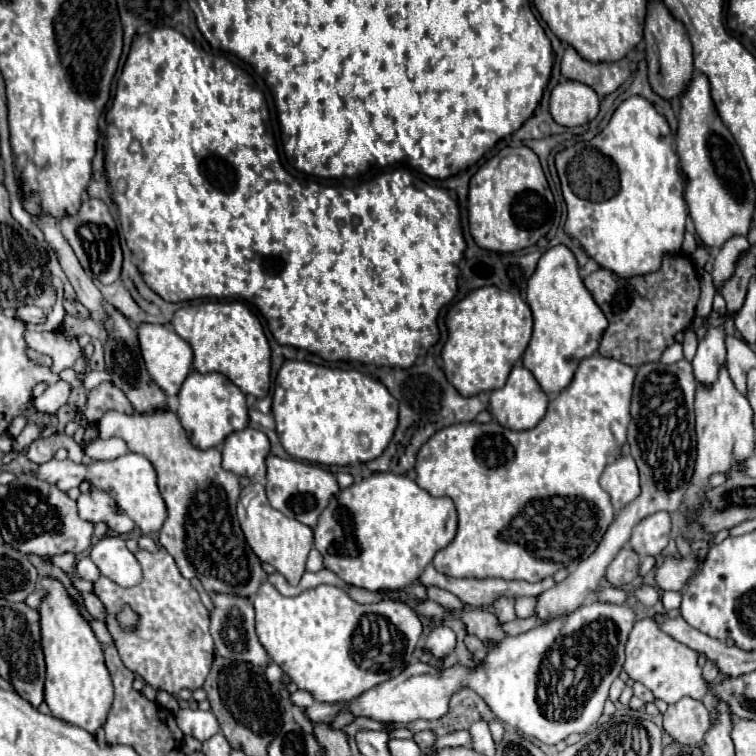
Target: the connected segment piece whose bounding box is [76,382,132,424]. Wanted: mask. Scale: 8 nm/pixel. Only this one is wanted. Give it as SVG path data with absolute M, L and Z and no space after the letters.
M102 382L94 390L88 392L88 408L86 412L76 416L78 424L96 424L98 422L98 410L118 410L118 412L132 412L130 400L114 382Z

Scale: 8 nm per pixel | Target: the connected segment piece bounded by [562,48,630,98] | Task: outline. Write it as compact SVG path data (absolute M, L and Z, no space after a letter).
M566 48L562 58L562 76L594 88L596 94L604 98L630 76L630 68L626 60L612 64L592 64L580 58L574 48Z

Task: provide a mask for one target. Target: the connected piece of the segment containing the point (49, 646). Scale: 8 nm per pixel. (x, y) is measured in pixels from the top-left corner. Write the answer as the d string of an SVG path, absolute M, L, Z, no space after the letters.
M46 576L40 578L38 584L46 592L38 608L42 648L46 656L44 702L48 704L54 718L66 720L88 730L90 734L96 734L104 724L114 698L112 680L104 664L104 648L98 642L88 618L82 616L80 606L58 578Z

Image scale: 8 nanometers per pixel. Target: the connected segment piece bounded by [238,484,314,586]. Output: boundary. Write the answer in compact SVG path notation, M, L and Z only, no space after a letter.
M250 484L250 486L246 486L246 488L242 490L240 496L246 496L248 492L256 492L256 496L250 500L248 508L244 508L242 502L240 502L240 506L238 506L238 520L240 520L240 526L242 526L242 532L244 532L244 536L246 536L248 546L252 548L252 552L254 552L262 562L272 564L272 566L274 566L274 568L276 568L276 570L278 570L278 572L280 572L292 586L296 586L296 584L300 582L304 570L306 570L306 558L308 558L308 552L312 550L312 542L314 542L312 528L308 528L308 526L300 524L298 520L288 518L288 516L284 516L282 512L274 510L274 508L270 506L268 498L266 498L266 492L264 492L264 486L262 486L262 484Z

